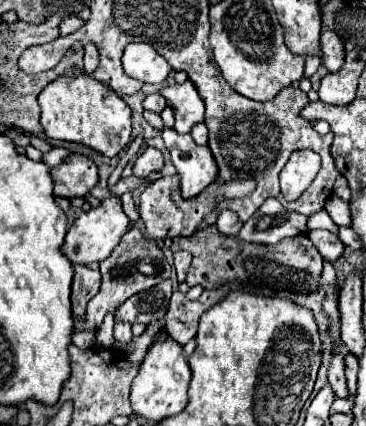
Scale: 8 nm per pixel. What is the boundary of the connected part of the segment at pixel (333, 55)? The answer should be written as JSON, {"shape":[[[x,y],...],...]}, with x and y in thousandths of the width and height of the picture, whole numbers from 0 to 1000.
{"shape":[[[885,73],[880,77],[880,92],[874,92],[874,110],[880,110],[880,153],[913,171],[934,157],[940,148],[940,115],[934,115],[934,92],[913,77],[913,73]]]}

